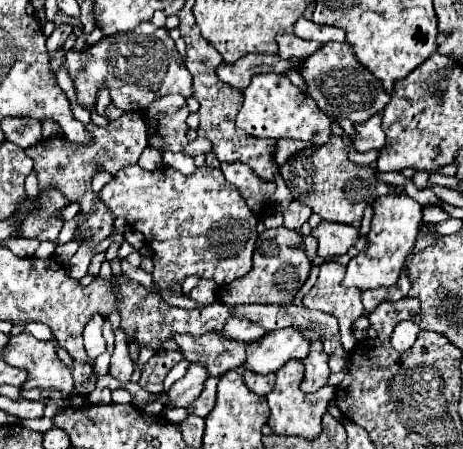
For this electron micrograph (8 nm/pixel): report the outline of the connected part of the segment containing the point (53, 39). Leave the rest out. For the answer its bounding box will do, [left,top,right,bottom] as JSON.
[46,24,72,56]

